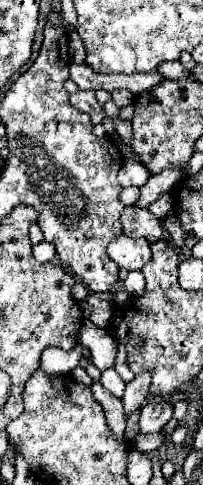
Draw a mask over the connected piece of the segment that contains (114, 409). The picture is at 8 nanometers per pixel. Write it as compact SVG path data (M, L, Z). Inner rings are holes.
M99 382L91 384L91 390L93 390L93 396L95 400L99 400L99 404L103 406L105 414L107 414L107 422L113 430L113 435L118 440L124 439L125 432L125 412L123 412L123 404L117 396L113 396L107 388L103 388Z

